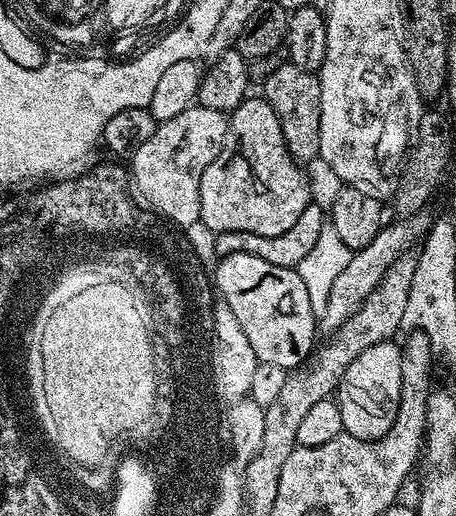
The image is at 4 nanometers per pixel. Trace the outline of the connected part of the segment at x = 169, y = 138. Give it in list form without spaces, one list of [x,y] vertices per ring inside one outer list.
[[[199,103],[182,111],[182,115],[174,115],[174,119],[159,122],[154,135],[150,135],[150,139],[146,139],[146,143],[142,143],[142,147],[138,147],[138,151],[134,151],[130,158],[130,181],[135,192],[139,196],[141,193],[149,201],[147,204],[172,225],[185,227],[184,225],[193,224],[195,226],[200,219],[202,175],[206,171],[206,167],[210,167],[210,163],[214,163],[218,151],[222,151],[222,143],[227,134],[228,117],[222,111],[214,111]]]

